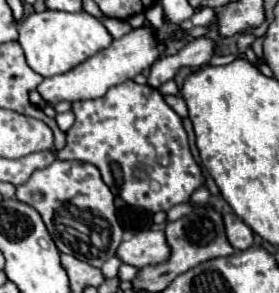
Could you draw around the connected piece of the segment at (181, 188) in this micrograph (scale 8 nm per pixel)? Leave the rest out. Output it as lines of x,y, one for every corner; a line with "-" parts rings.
126,80
118,86
112,86
102,98
96,100
82,100
82,102
72,102
72,110
76,114
74,126
66,132
66,148
58,152
60,160
80,160
80,162
90,162
94,164
102,180
108,184
108,188
118,194
124,202
130,206
144,208
148,212
160,212
160,210
170,210
176,204
188,202
190,194
204,186
206,178
202,174
202,168
194,160
188,144
188,134
182,126
180,116
164,102
162,94
144,84
136,84
134,80

